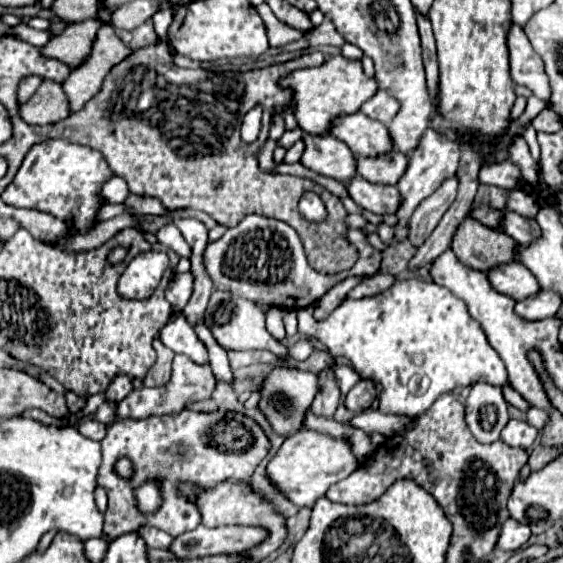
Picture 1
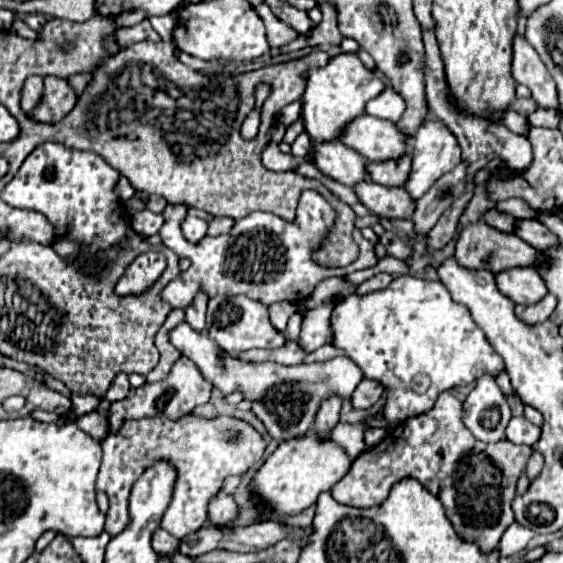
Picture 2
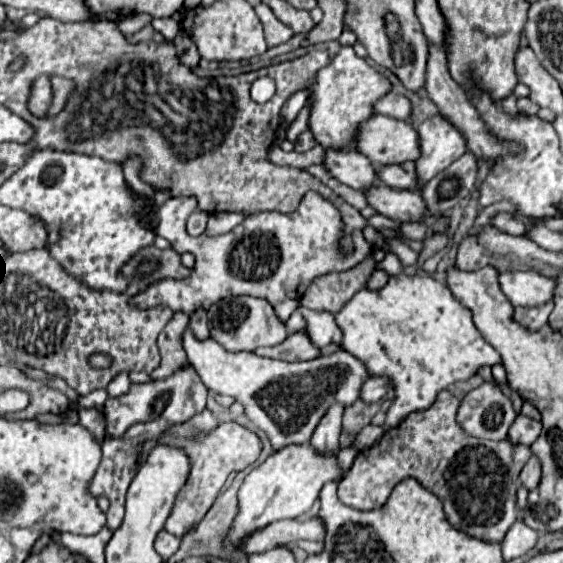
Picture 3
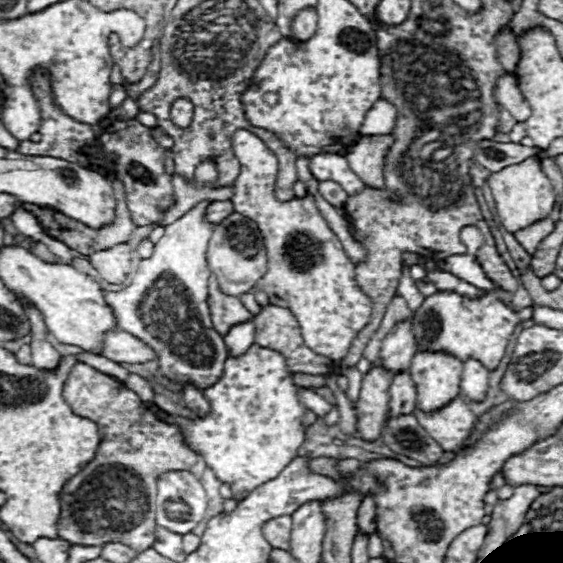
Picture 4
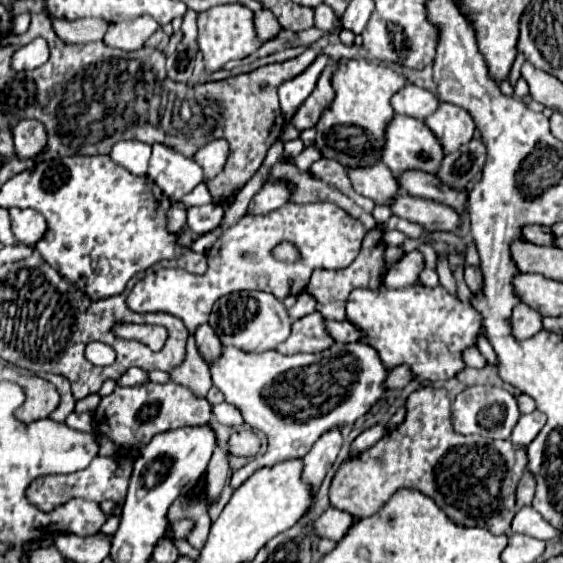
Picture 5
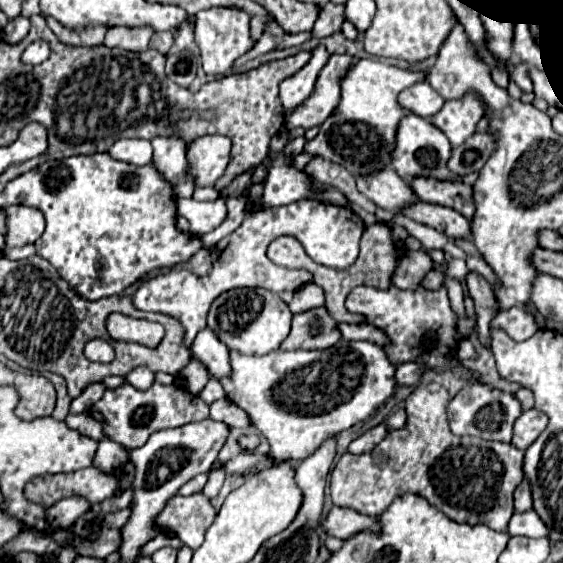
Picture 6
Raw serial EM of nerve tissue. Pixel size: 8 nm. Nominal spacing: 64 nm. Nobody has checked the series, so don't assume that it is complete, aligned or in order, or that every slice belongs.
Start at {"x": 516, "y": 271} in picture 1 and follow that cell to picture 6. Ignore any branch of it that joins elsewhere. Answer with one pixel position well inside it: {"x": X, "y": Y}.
{"x": 562, "y": 302}

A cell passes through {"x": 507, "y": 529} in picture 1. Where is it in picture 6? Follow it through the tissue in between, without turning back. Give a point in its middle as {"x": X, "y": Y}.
{"x": 523, "y": 554}

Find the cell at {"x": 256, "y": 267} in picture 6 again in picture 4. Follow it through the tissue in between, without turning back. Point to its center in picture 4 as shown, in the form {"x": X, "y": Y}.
{"x": 308, "y": 273}

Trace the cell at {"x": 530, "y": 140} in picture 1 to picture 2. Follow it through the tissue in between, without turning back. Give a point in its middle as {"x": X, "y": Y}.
{"x": 517, "y": 124}

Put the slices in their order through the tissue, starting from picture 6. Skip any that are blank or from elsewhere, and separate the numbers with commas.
6, 5, 4, 3, 2, 1

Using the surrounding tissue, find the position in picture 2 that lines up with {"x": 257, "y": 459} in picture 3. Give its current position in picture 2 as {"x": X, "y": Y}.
{"x": 257, "y": 459}

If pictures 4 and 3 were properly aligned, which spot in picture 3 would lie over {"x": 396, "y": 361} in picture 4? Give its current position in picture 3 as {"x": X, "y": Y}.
{"x": 376, "y": 179}

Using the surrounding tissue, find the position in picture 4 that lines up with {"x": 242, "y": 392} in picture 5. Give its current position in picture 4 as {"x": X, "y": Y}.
{"x": 167, "y": 258}

